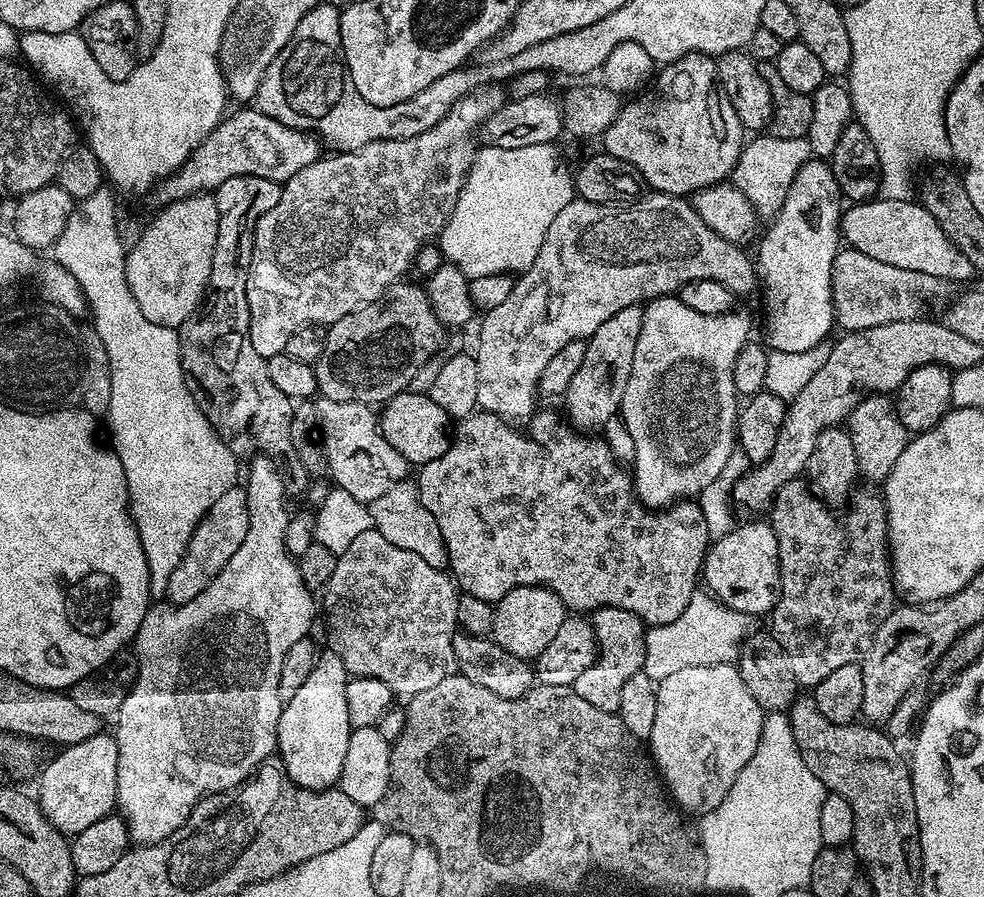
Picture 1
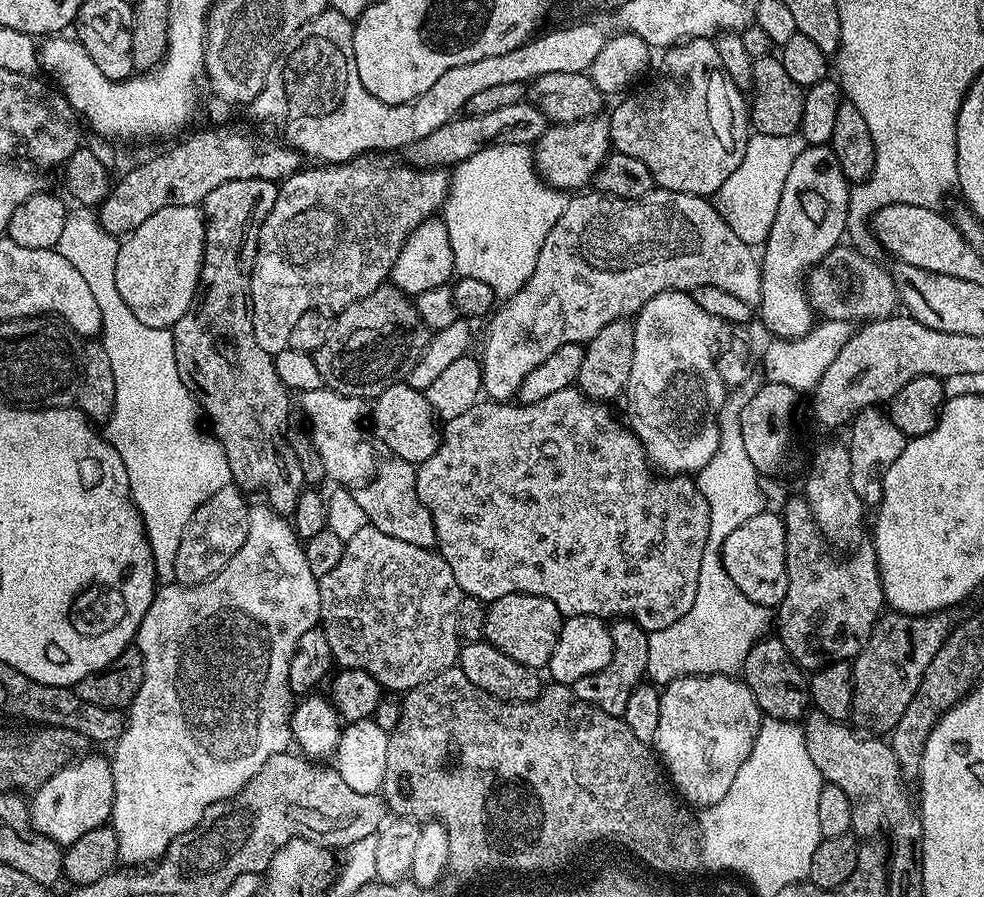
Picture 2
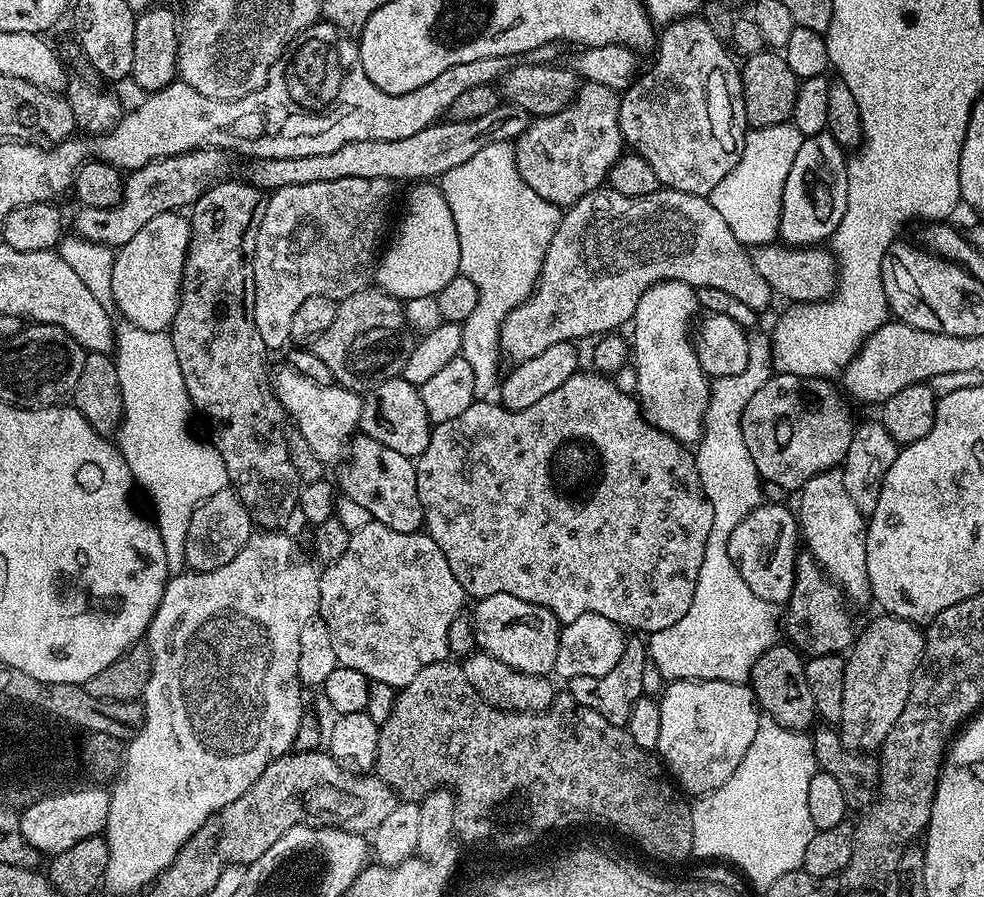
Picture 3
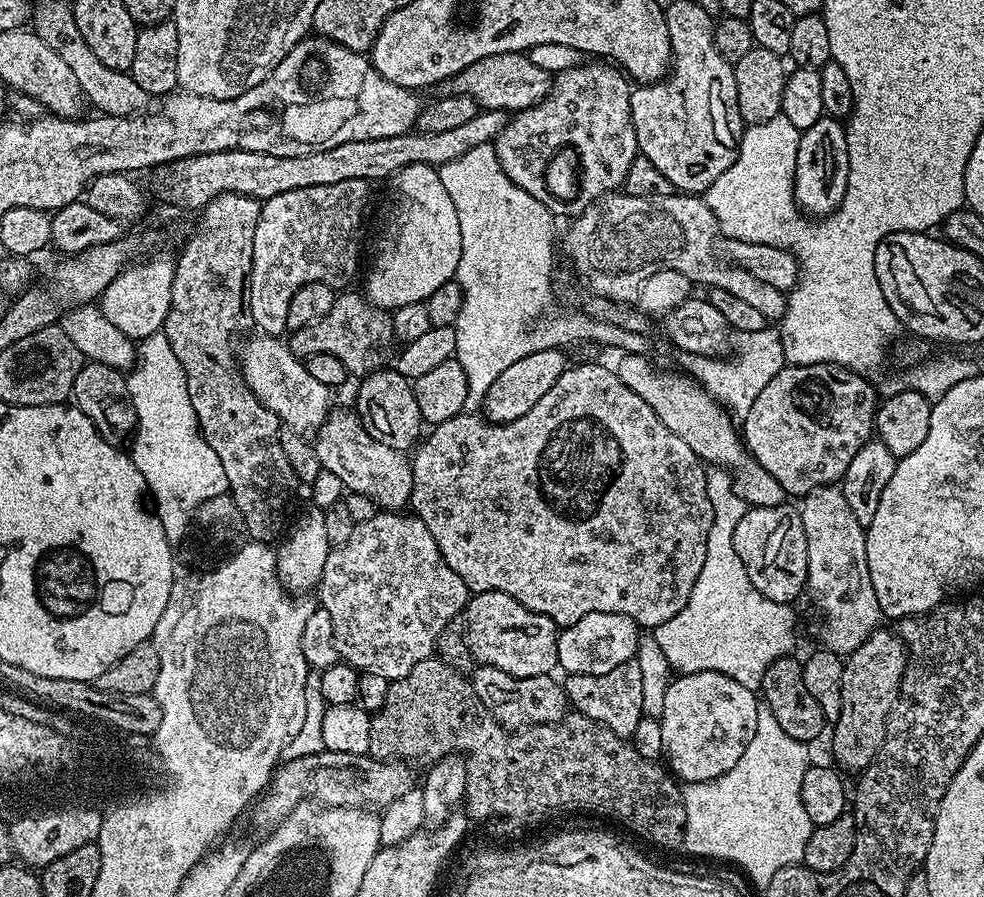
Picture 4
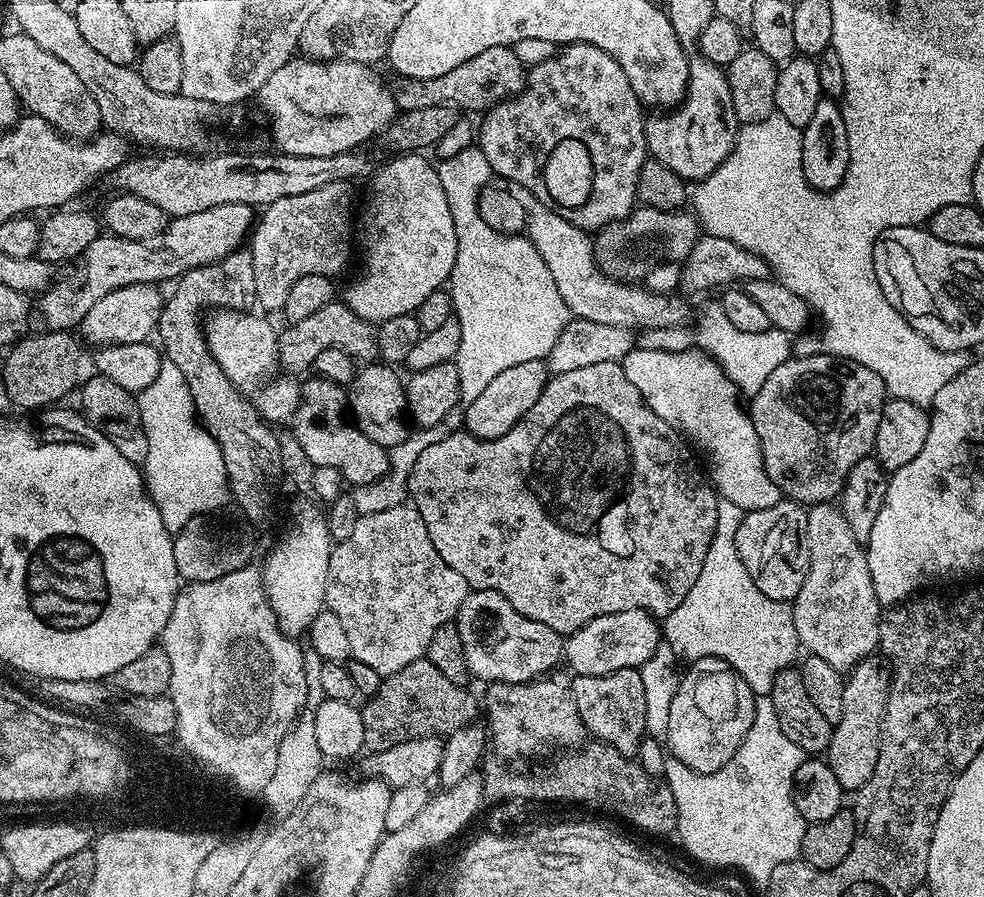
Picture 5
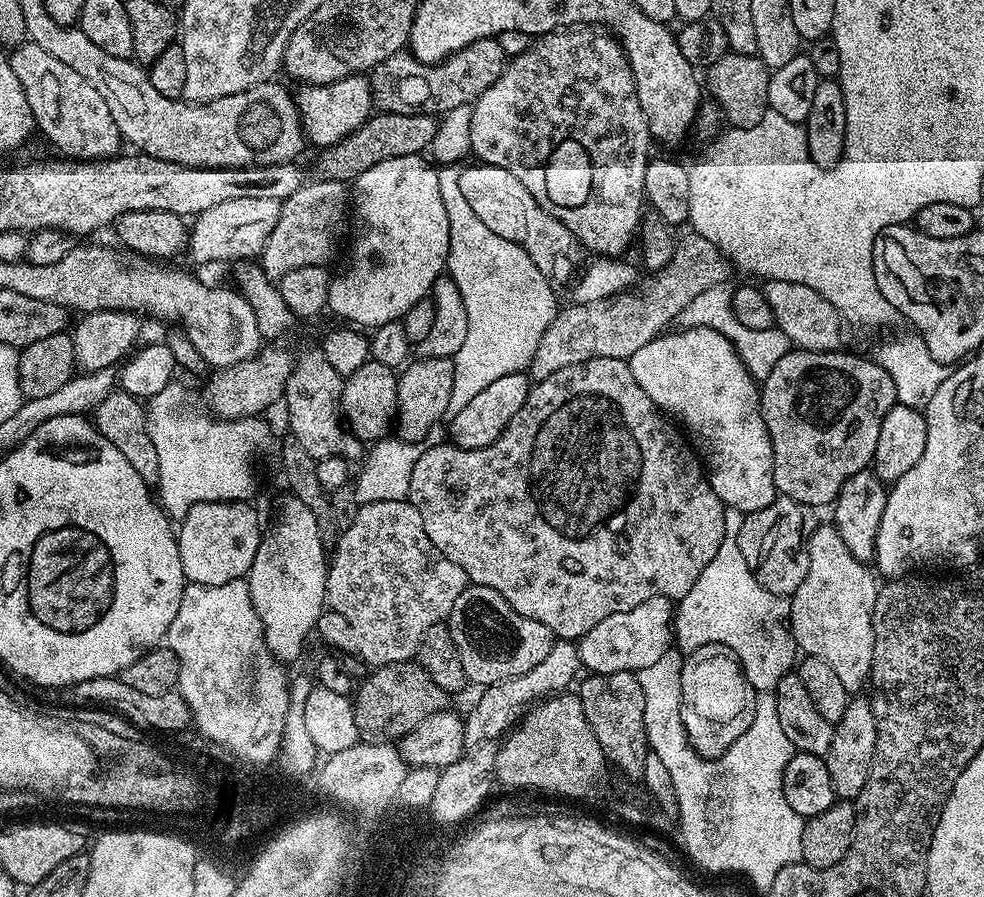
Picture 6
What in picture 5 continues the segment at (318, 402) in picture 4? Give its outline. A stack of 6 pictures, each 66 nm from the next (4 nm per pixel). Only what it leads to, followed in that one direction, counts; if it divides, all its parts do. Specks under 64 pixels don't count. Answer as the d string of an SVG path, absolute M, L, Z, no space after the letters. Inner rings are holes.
M217 308L207 313L203 321L204 337L208 343L210 354L230 378L234 387L240 389L251 400L260 415L273 425L280 426L283 420L291 421L300 410L302 388L295 384L293 377L279 374L280 337L277 329L263 315L255 316L252 310L237 310L235 308Z

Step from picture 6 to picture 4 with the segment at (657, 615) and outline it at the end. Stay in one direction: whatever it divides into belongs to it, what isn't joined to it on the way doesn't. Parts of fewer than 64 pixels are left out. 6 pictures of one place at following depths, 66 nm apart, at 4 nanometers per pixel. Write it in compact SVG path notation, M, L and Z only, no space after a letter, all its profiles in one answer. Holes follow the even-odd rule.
M595 612L586 614L586 618L578 618L569 628L558 635L557 665L565 673L573 676L597 676L610 674L614 666L622 666L622 662L633 659L638 652L638 626L628 616Z

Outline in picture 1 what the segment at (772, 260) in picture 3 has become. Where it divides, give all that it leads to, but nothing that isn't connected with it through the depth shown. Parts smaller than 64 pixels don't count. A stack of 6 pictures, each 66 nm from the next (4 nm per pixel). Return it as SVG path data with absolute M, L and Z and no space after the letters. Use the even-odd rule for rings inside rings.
M847 246L837 251L832 263L832 305L836 311L836 324L842 326L844 332L870 330L870 326L886 326L886 322L921 319L927 313L924 311L928 304L935 300L947 301L953 295L952 288L953 285L942 278L902 270L898 266L886 266L886 262L878 262L878 258L870 258L868 254L862 254L856 248Z

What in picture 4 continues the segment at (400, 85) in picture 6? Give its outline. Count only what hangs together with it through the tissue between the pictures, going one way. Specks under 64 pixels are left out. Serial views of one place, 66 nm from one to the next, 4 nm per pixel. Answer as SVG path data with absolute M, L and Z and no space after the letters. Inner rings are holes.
M507 52L501 56L487 56L453 76L450 81L451 91L455 95L474 98L481 109L499 108L501 112L515 114L533 108L547 98L552 91L553 77L546 71L534 66L523 52Z

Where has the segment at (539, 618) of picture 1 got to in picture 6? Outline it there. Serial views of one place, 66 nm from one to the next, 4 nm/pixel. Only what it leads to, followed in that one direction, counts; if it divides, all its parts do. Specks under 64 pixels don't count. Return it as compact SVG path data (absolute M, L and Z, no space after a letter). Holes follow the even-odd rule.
M469 583L462 594L458 594L458 602L454 602L454 610L450 610L446 623L454 638L454 646L458 646L462 670L466 670L473 685L497 684L534 670L534 666L550 654L554 643L552 632L542 626L542 622L518 614L518 610L514 610L498 590L474 583Z

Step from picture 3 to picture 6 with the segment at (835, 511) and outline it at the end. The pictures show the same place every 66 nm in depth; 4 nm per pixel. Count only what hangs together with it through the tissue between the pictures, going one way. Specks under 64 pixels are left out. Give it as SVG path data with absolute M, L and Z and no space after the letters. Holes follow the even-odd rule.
M821 523L816 527L808 543L806 578L802 578L802 586L790 597L788 626L797 649L828 663L834 674L842 678L842 686L846 686L849 694L859 693L856 691L872 674L876 580L877 573L865 561L850 554L835 523Z

